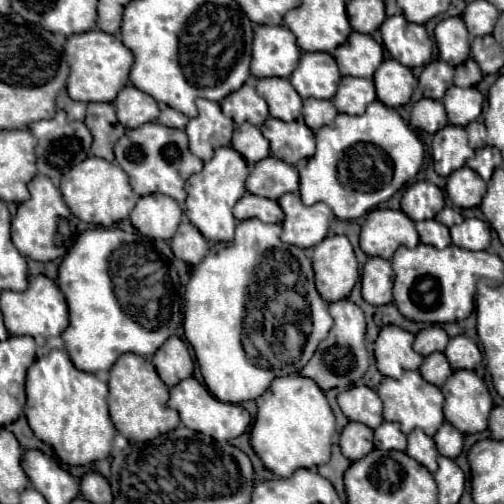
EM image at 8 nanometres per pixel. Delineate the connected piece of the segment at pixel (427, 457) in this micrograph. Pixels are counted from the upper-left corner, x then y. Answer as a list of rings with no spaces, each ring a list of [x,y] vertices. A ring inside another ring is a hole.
[[[419,428],[407,436],[407,454],[413,456],[419,464],[423,464],[429,472],[437,470],[437,448],[433,438],[429,438]]]

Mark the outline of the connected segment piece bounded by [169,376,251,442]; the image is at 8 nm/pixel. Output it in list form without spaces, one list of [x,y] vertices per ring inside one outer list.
[[[193,376],[171,388],[171,402],[169,402],[169,404],[171,404],[173,408],[177,408],[181,422],[183,422],[189,430],[195,430],[195,432],[213,436],[213,438],[219,440],[219,442],[233,440],[233,438],[241,436],[241,434],[249,428],[249,422],[251,422],[251,416],[249,416],[249,412],[247,412],[243,406],[217,400],[217,398],[215,398],[213,394],[209,394],[209,390],[207,390],[201,382],[197,382]]]

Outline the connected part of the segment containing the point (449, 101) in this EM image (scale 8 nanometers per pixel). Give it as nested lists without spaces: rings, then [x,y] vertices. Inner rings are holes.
[[[451,86],[443,98],[443,106],[449,116],[449,124],[467,126],[477,120],[483,110],[483,96],[477,88]]]

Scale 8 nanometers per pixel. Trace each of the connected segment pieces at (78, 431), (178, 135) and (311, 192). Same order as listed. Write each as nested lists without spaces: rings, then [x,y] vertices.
[[[53,348],[45,356],[37,358],[27,370],[27,404],[24,407],[24,415],[29,420],[33,434],[45,444],[53,446],[53,450],[65,464],[85,466],[95,460],[103,460],[111,454],[111,440],[115,436],[115,426],[109,418],[107,394],[109,388],[105,382],[101,382],[95,374],[81,372],[79,368],[75,368],[65,350]]]
[[[147,122],[139,128],[127,130],[125,136],[121,136],[121,140],[115,144],[115,162],[125,170],[131,188],[139,196],[159,192],[177,200],[179,204],[183,204],[187,198],[183,188],[185,180],[203,168],[203,160],[189,150],[185,130],[165,128],[159,122]]]
[[[375,100],[369,104],[367,112],[361,116],[339,114],[331,126],[317,132],[317,152],[297,164],[301,176],[301,200],[305,204],[325,202],[333,214],[341,220],[355,220],[373,210],[377,204],[389,200],[397,190],[401,190],[409,180],[417,176],[423,164],[423,144],[417,134],[403,122],[403,118],[389,106]]]

